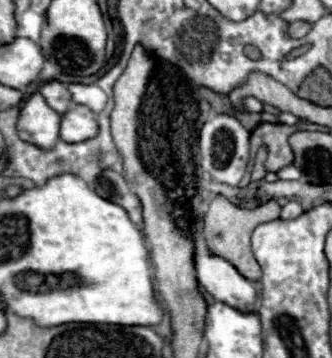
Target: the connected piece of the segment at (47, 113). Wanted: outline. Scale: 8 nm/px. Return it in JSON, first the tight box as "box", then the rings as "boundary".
{"box":[17,92,61,150],"boundary":[[[37,92],[29,100],[21,102],[17,130],[21,140],[39,146],[41,150],[51,150],[59,140],[61,116],[49,108],[45,98]]]}

